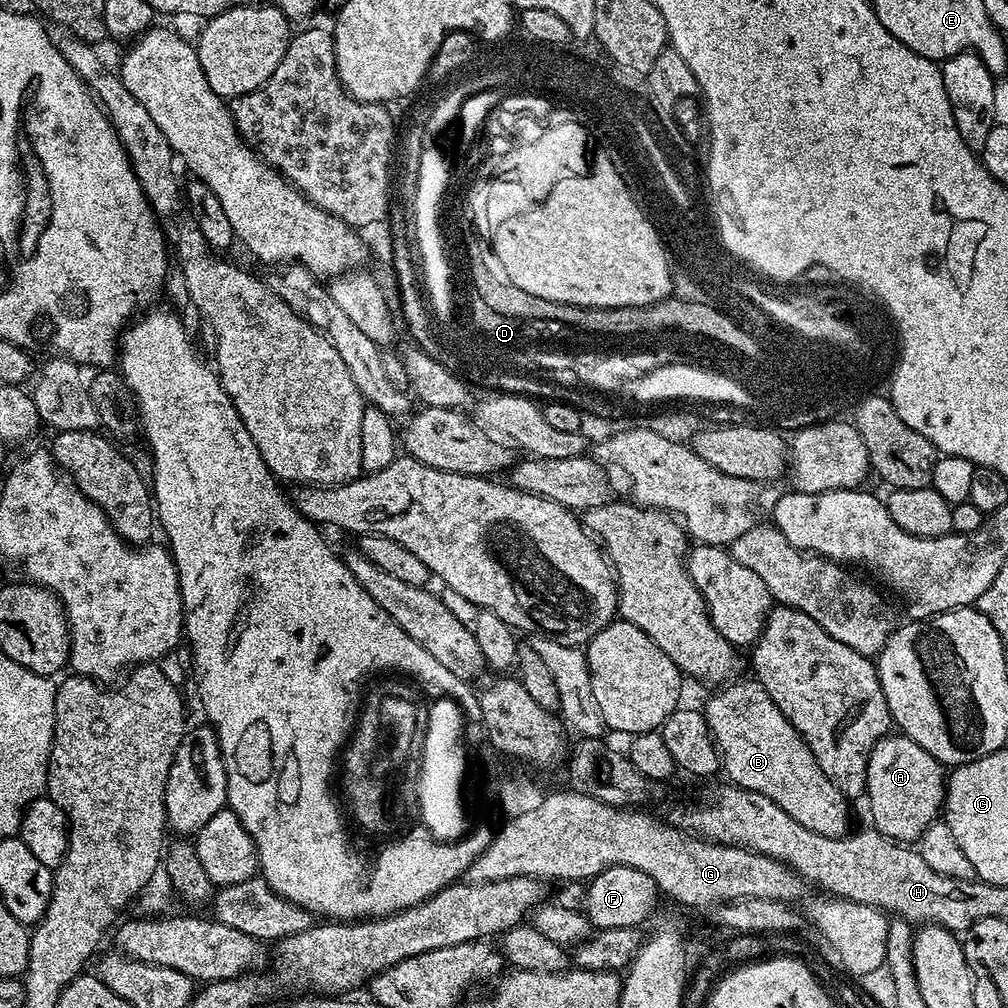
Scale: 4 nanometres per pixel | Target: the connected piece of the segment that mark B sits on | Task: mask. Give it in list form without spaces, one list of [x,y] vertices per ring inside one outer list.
[[[749,678],[726,685],[709,698],[702,711],[720,751],[723,775],[728,775],[735,787],[766,794],[794,822],[806,826],[806,830],[814,830],[814,834],[826,834],[826,838],[848,835],[849,797],[842,795],[838,786],[822,774],[822,766],[810,754],[810,746],[806,746],[802,734],[774,706],[774,698],[766,694],[759,680]]]

